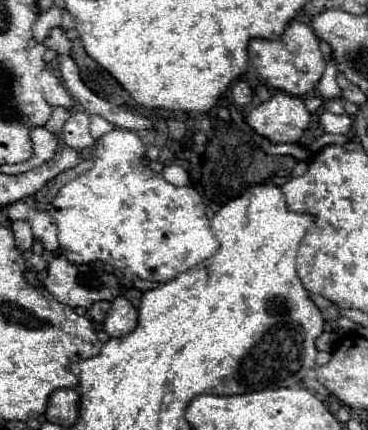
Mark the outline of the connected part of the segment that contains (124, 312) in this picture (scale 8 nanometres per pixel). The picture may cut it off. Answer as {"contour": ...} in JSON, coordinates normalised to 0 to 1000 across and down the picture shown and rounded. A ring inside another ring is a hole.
{"contour":[[[315,691],[304,700],[299,728],[283,742],[283,770],[299,784],[332,784],[353,774],[370,760],[370,751],[375,751],[375,719],[364,719],[348,695]]]}

